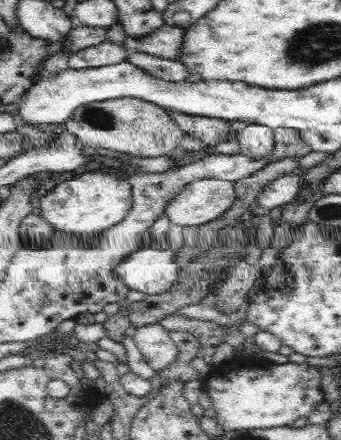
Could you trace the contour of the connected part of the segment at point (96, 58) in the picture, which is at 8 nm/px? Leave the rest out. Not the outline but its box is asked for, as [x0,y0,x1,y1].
[68,41,127,70]

